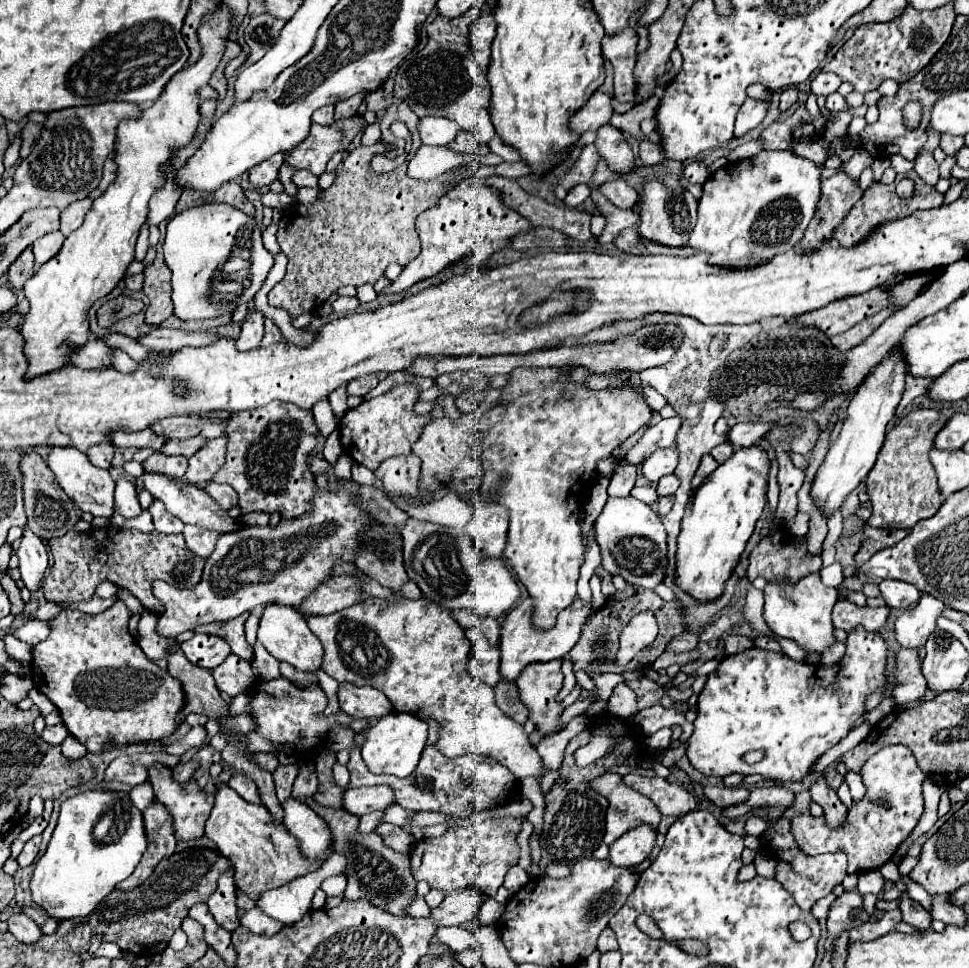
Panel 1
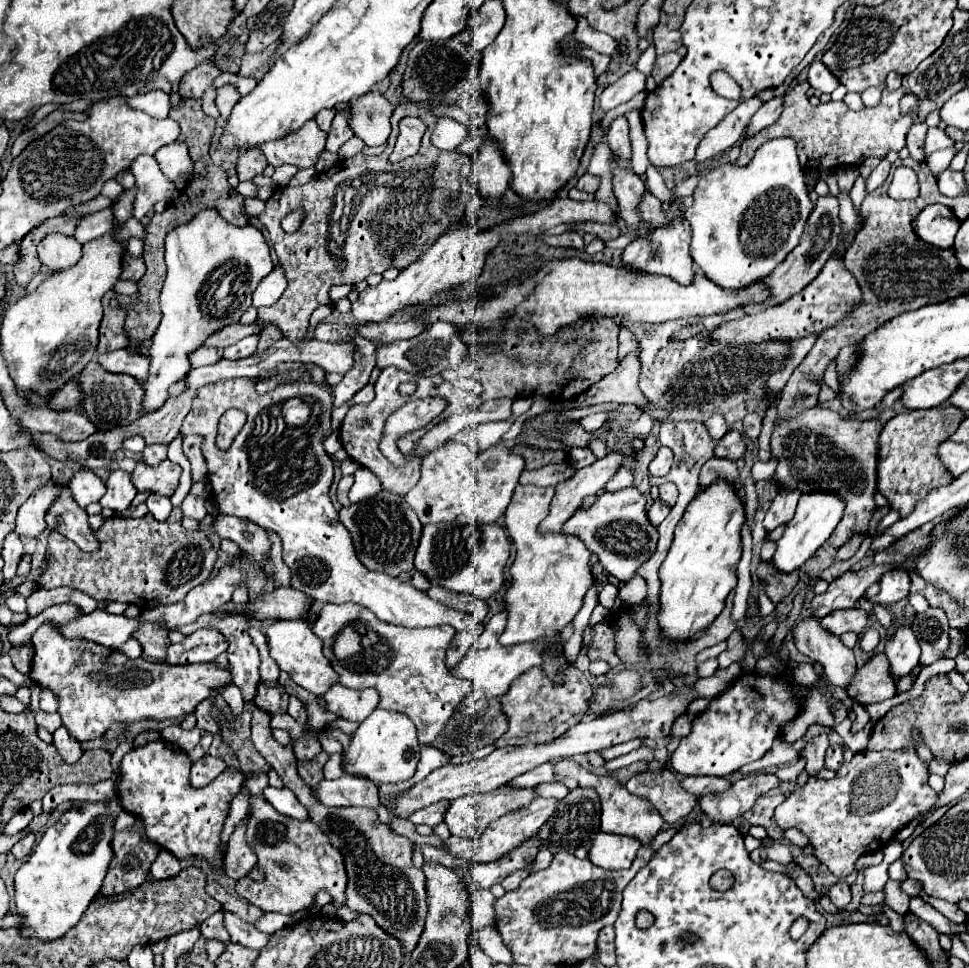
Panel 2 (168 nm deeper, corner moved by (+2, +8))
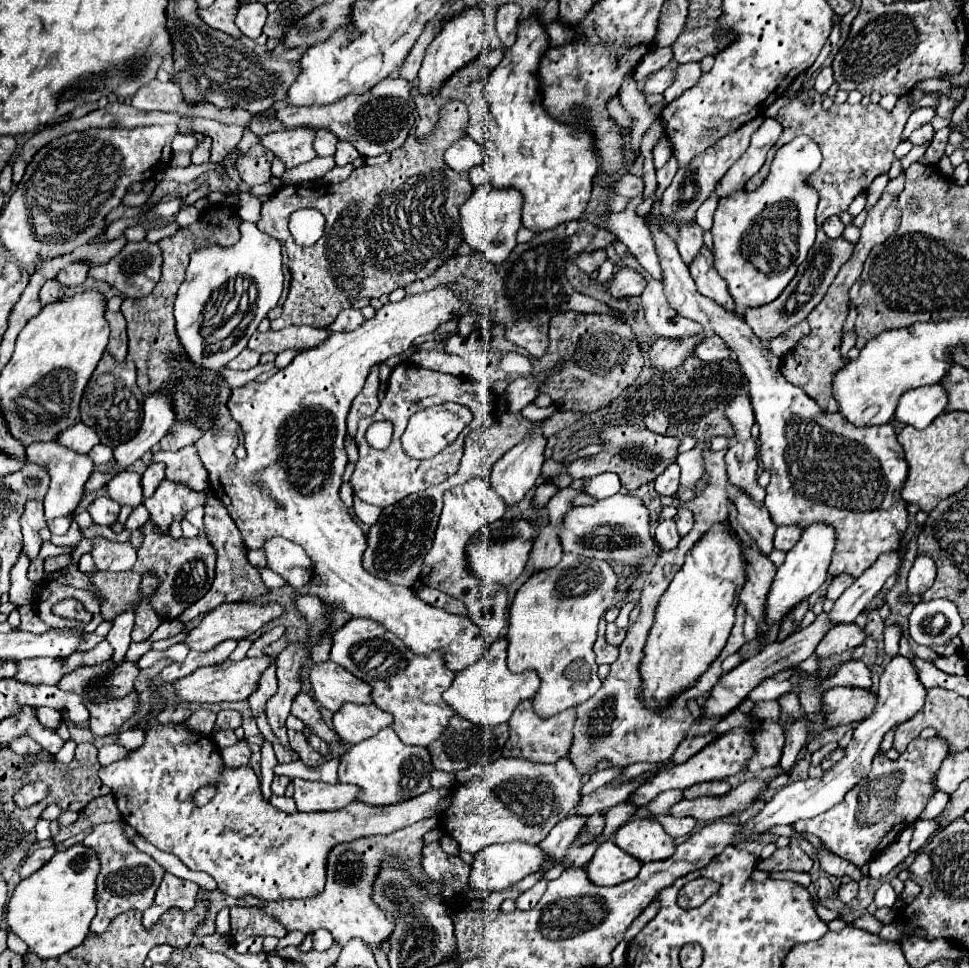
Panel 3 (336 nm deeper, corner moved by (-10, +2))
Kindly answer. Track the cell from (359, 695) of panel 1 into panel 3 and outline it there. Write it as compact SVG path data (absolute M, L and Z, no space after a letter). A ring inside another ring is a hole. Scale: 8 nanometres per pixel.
M346 702L344 708L340 708L334 716L334 730L340 734L340 738L348 744L358 744L370 736L374 736L378 730L392 724L392 714L380 710L374 702L370 706L350 704Z

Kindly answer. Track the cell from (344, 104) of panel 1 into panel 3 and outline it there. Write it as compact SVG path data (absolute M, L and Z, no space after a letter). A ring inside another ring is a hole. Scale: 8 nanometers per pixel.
M340 140L340 142L338 142L338 150L336 150L336 154L334 154L336 166L352 164L358 156L360 156L360 154L358 154L358 150L356 150L352 144L348 144L346 140Z

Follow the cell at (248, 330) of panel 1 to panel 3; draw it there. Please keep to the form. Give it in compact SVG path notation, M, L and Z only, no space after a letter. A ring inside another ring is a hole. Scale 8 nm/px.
M246 348L234 360L228 362L228 368L232 368L232 370L248 370L248 368L258 366L258 362L260 362L260 354Z

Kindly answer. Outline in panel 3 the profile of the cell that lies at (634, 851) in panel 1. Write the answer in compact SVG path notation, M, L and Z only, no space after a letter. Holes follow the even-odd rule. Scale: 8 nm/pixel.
M612 840L602 842L586 866L590 880L600 886L614 886L624 880L632 880L638 876L640 868L642 862L636 862L630 854L624 854Z

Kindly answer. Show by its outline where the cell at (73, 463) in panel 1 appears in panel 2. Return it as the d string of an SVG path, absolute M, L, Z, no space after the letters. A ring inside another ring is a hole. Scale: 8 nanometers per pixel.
M82 468L70 482L70 492L72 492L72 498L74 502L80 506L80 508L86 508L88 504L92 502L98 502L104 492L106 492L106 484L90 470Z

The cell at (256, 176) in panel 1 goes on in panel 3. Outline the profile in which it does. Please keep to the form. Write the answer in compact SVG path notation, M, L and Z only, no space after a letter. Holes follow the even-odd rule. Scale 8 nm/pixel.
M244 128L244 136L238 144L238 148L242 148L246 152L244 158L238 160L238 174L240 178L248 184L248 186L258 186L258 184L266 184L270 180L270 166L274 160L274 154L258 142L258 137L250 132L250 128Z

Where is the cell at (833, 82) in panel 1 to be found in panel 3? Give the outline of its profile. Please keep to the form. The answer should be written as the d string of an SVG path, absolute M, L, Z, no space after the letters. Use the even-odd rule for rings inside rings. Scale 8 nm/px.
M824 68L818 76L816 76L816 84L814 84L814 88L816 88L816 92L820 92L820 94L826 94L828 92L828 88L834 84L834 74L832 74L832 68Z

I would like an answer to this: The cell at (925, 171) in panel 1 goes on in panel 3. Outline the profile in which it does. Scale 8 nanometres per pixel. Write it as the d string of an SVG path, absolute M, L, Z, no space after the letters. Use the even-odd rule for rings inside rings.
M924 124L924 126L916 128L916 130L910 134L908 140L910 140L914 146L928 146L930 140L932 140L932 136L934 136L932 124Z

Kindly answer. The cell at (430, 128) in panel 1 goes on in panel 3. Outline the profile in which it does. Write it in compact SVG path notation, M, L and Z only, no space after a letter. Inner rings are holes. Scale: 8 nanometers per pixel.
M464 136L456 140L444 154L446 164L456 172L468 172L472 166L484 162L484 154L478 146L478 142L470 136Z

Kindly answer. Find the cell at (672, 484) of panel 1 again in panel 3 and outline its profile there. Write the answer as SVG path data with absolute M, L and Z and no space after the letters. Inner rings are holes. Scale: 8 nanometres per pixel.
M678 508L676 522L678 522L678 532L680 532L680 536L686 536L686 534L690 532L690 528L692 528L692 522L694 522L692 512L690 512L688 508Z

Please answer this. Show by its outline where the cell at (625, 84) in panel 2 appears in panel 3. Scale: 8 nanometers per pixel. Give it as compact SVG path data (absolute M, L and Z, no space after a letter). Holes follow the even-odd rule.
M672 60L666 68L654 72L654 74L646 80L646 84L644 84L644 96L648 96L648 94L662 94L662 92L672 84L672 76L674 76L676 66L678 66L678 62Z

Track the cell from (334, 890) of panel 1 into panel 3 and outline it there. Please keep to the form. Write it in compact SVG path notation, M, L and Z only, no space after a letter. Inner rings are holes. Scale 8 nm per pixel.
M328 930L314 932L314 950L324 952L324 950L328 950L332 946L332 942L334 942L334 938L332 938L332 934L328 934Z

